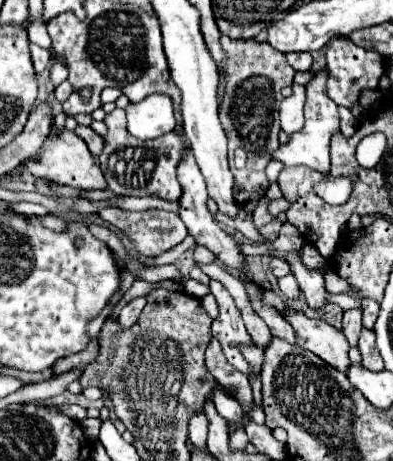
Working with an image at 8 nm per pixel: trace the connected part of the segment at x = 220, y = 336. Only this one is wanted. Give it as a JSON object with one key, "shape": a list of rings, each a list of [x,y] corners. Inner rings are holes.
{"shape":[[[211,280],[209,288],[219,304],[219,318],[213,320],[213,336],[219,340],[229,364],[233,364],[237,370],[241,370],[243,374],[249,376],[249,364],[245,362],[245,358],[237,346],[239,342],[251,342],[251,336],[247,334],[247,330],[243,326],[241,312],[237,310],[231,294],[225,290],[225,286],[221,282]]]}

